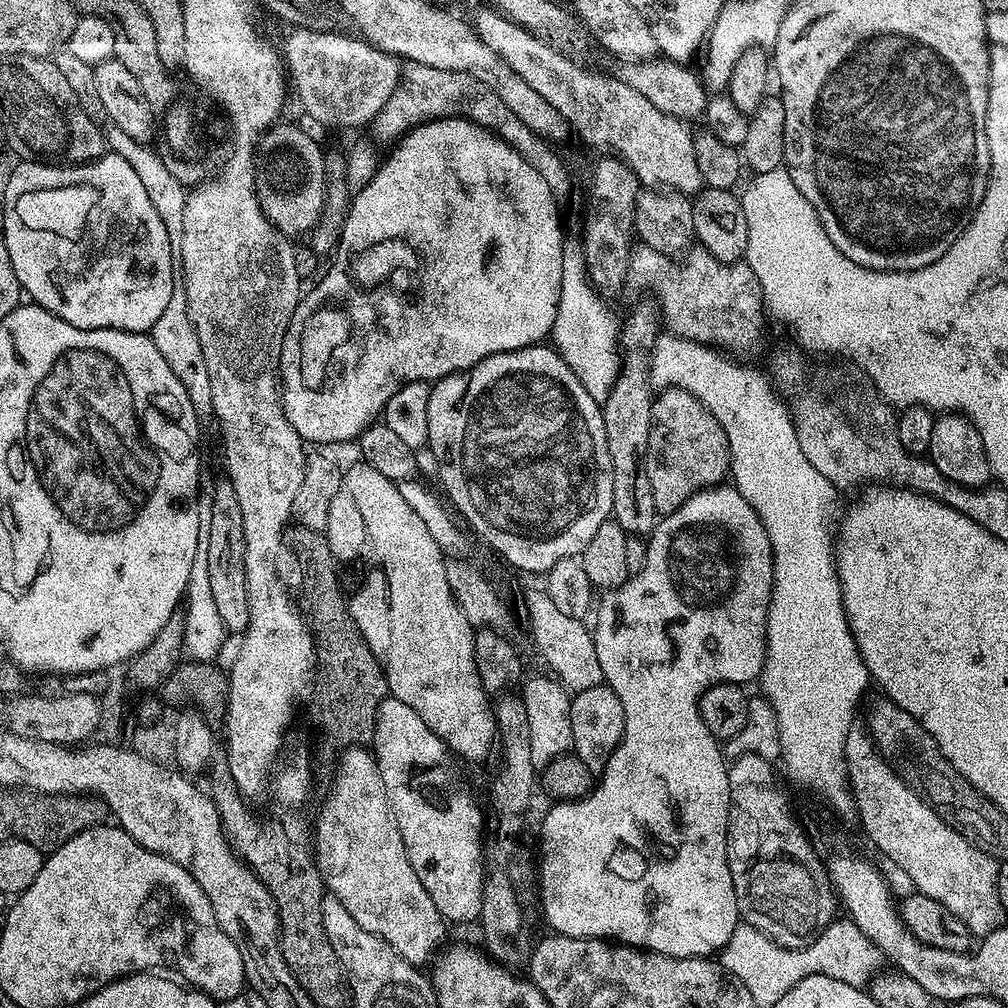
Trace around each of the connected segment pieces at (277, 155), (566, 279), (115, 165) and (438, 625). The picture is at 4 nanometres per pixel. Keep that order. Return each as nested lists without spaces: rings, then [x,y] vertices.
[[[277,122],[263,133],[256,144],[254,187],[264,217],[276,231],[291,238],[295,232],[311,233],[326,202],[325,149],[316,145],[308,132],[296,124]]]
[[[565,235],[562,242],[562,294],[550,332],[554,340],[556,336],[556,351],[580,379],[586,394],[602,402],[610,394],[618,375],[618,320],[608,313],[607,306],[599,299],[603,300],[588,279],[583,239],[579,235]]]
[[[109,151],[97,160],[89,160],[82,164],[71,162],[20,162],[8,176],[4,184],[4,232],[2,238],[6,242],[6,250],[10,250],[10,262],[14,265],[14,274],[18,278],[21,289],[31,303],[46,309],[50,314],[62,318],[62,322],[70,322],[70,326],[78,326],[82,330],[95,328],[117,328],[123,332],[147,333],[154,322],[162,315],[164,304],[170,302],[172,293],[172,258],[170,242],[164,235],[162,218],[156,216],[154,205],[146,198],[146,189],[138,174],[118,154]]]
[[[357,462],[352,469],[345,471],[340,478],[338,494],[330,504],[330,522],[327,530],[328,545],[336,555],[337,561],[344,559],[359,562],[364,556],[380,560],[388,568],[388,580],[392,580],[392,653],[391,673],[388,678],[388,690],[398,702],[406,702],[442,738],[453,753],[457,752],[466,760],[480,760],[488,751],[493,751],[497,739],[496,718],[493,709],[488,706],[489,693],[484,691],[474,666],[474,629],[466,622],[466,614],[458,606],[446,582],[446,556],[434,542],[426,522],[406,506],[397,481],[388,480],[386,474],[378,474],[374,466]]]

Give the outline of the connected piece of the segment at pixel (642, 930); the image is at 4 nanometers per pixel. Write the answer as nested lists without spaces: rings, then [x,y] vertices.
[[[709,486],[701,488],[688,501],[678,506],[678,510],[674,510],[669,516],[663,517],[652,529],[646,540],[644,550],[645,565],[638,574],[628,577],[628,581],[622,586],[613,588],[603,593],[604,601],[599,601],[598,607],[595,609],[596,628],[594,627],[594,639],[596,641],[596,653],[598,654],[598,666],[602,666],[602,674],[604,675],[604,683],[614,690],[614,694],[618,694],[618,698],[622,702],[622,710],[626,714],[626,722],[624,723],[624,733],[620,739],[620,744],[614,750],[614,754],[610,754],[610,758],[606,762],[604,771],[599,773],[598,779],[595,781],[591,792],[581,796],[576,800],[562,800],[553,803],[552,809],[544,816],[544,821],[540,824],[540,908],[544,911],[544,920],[549,924],[551,931],[558,936],[573,936],[574,938],[603,938],[609,942],[623,944],[630,948],[647,949],[649,952],[657,952],[663,956],[673,956],[674,958],[690,958],[691,956],[703,956],[712,958],[717,955],[726,946],[726,942],[730,942],[730,934],[734,934],[734,930],[742,922],[740,907],[738,906],[738,898],[734,890],[734,882],[730,878],[730,866],[728,865],[728,815],[730,814],[730,778],[728,777],[729,761],[726,759],[725,749],[722,747],[721,741],[710,734],[710,730],[706,730],[706,726],[700,717],[700,696],[705,692],[711,684],[739,684],[748,686],[748,683],[759,681],[760,671],[764,669],[764,660],[768,656],[768,611],[770,610],[770,602],[772,601],[772,588],[774,586],[774,558],[772,557],[772,543],[766,532],[766,526],[762,524],[762,518],[754,510],[754,506],[750,504],[740,493],[740,489],[735,486],[729,488],[720,488],[724,486]]]

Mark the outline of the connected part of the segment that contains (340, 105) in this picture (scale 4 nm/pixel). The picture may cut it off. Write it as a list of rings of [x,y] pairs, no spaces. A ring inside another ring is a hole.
[[[319,27],[296,28],[282,44],[282,60],[286,65],[290,84],[300,95],[300,104],[320,124],[333,124],[336,128],[356,128],[359,124],[371,125],[376,115],[390,102],[394,90],[402,79],[401,57],[391,56],[355,35],[339,36],[336,32],[319,32]]]

